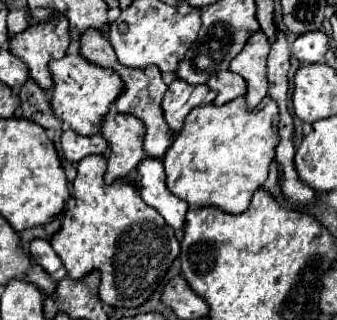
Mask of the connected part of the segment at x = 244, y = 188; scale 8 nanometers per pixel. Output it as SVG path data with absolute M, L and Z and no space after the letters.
M243 98L227 102L225 106L209 104L193 108L185 118L183 130L163 156L167 188L185 200L189 210L213 206L227 214L241 214L247 210L253 192L267 180L269 164L275 156L273 146L277 146L277 104L273 100L263 100L255 110L247 110Z

